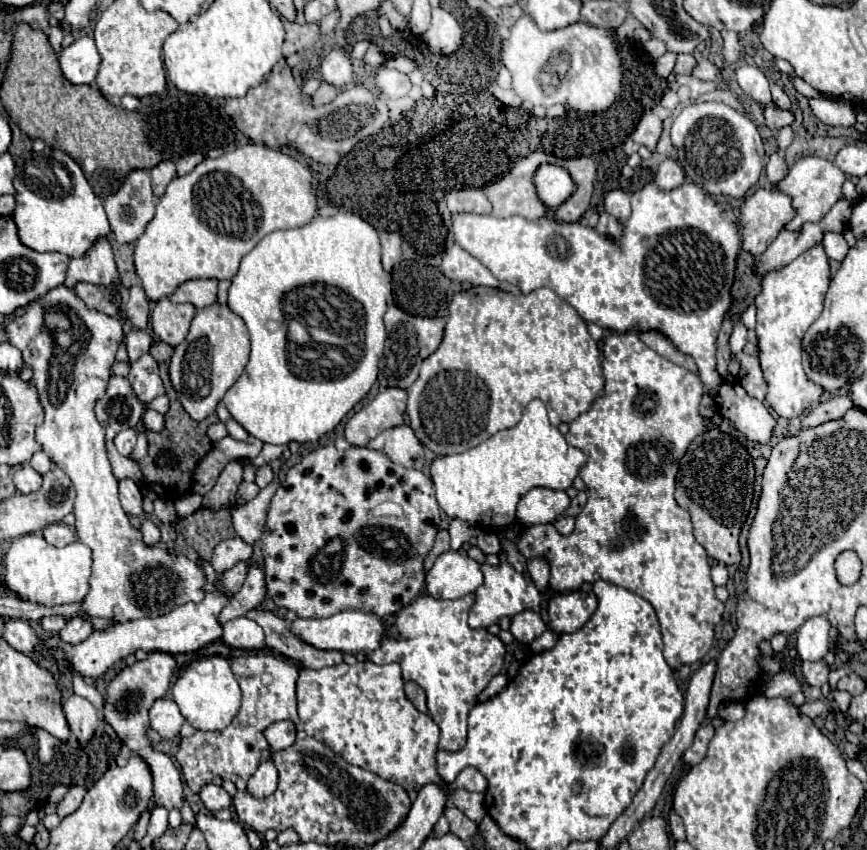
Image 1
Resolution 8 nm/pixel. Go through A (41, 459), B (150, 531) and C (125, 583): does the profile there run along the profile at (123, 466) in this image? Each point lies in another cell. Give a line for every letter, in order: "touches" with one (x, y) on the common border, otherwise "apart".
A: apart
B: apart
C: touches (110, 463)

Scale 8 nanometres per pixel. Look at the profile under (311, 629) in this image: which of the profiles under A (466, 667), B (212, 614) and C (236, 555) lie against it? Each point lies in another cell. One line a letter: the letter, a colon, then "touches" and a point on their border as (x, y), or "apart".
A: touches (382, 640)
B: apart
C: apart

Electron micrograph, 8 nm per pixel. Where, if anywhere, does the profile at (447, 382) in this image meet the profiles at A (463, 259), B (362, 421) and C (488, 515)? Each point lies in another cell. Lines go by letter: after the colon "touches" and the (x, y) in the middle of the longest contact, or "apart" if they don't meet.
A: touches (486, 286)
B: touches (406, 405)
C: touches (505, 428)

